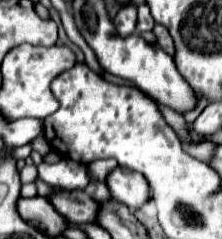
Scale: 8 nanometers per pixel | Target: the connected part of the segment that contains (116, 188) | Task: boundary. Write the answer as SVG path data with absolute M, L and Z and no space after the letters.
M117 167L107 177L107 187L113 199L117 199L123 205L129 205L131 211L137 211L151 201L151 187L145 181L145 177L141 177L141 173L137 171Z

